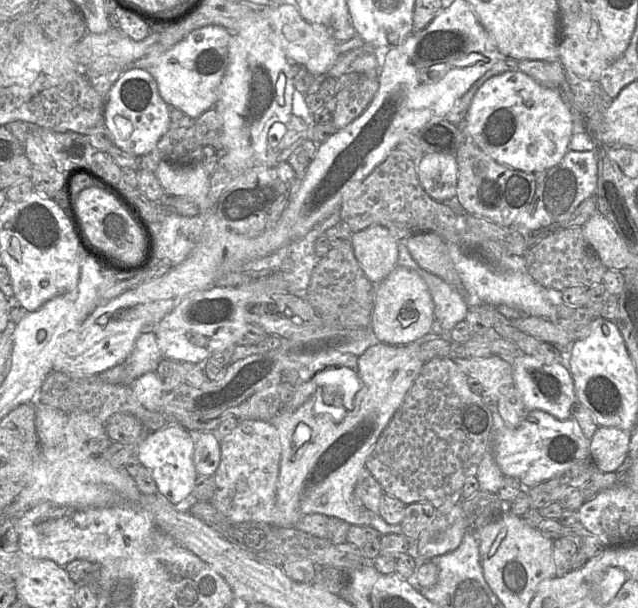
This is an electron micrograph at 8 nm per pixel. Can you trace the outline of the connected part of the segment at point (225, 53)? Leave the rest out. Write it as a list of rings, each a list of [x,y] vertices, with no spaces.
[[[217,25],[196,29],[165,51],[149,68],[161,98],[169,107],[181,110],[192,119],[215,107],[228,66],[230,36],[230,31]]]

